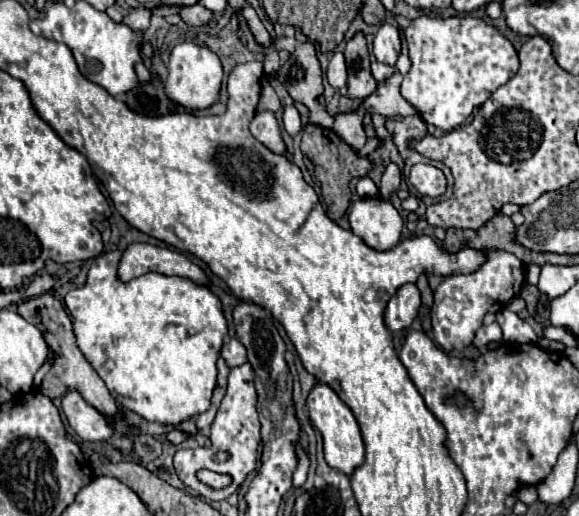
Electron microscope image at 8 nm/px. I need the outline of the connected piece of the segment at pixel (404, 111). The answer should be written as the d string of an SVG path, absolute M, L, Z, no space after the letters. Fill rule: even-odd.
M395 72L391 78L385 80L387 84L379 84L379 88L385 94L371 94L377 96L377 112L386 112L386 117L411 116L415 114L415 108L399 94L399 86L403 82L403 75ZM401 78L401 80L399 80Z

